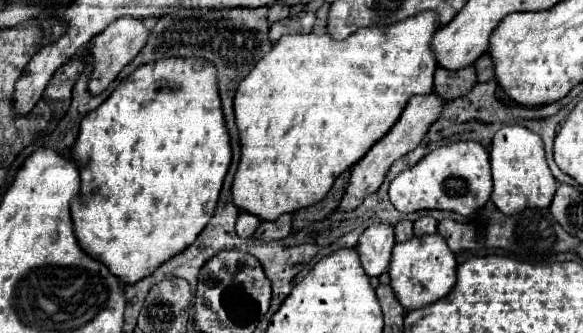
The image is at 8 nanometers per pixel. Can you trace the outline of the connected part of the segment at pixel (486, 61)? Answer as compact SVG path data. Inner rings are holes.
M482 55L478 57L478 61L474 63L476 67L476 77L478 77L478 83L486 83L494 77L494 69L492 69L492 59L488 55Z

